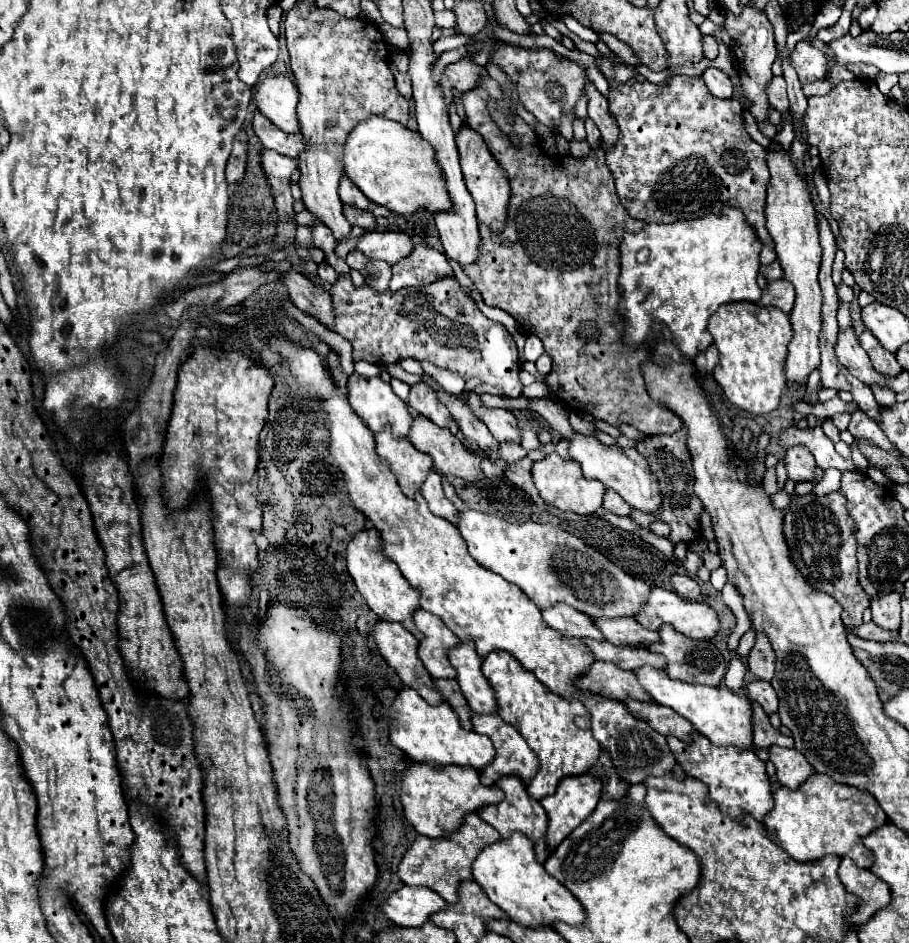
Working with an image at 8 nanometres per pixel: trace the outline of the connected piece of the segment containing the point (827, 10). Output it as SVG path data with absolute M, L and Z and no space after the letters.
M830 1L823 4L821 10L815 16L815 22L811 31L809 32L809 37L811 39L816 38L819 29L827 27L828 23L836 23L842 14L842 8L836 6Z

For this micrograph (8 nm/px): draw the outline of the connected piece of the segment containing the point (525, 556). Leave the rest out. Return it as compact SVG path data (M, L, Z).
M443 477L443 489L447 499L457 507L459 511L459 533L465 539L471 557L481 563L485 569L503 575L509 583L517 583L521 587L521 591L539 607L545 609L547 605L553 605L555 601L563 601L571 607L575 607L581 613L591 615L593 619L597 617L633 617L639 611L639 605L643 601L647 601L647 593L649 587L639 581L633 579L631 575L627 575L625 571L621 571L617 565L613 565L607 557L603 557L599 551L587 547L581 539L577 539L575 535L563 531L557 525L541 525L541 523L533 523L531 519L519 519L519 517L511 517L506 515L506 519L501 517L493 517L481 511L473 511L469 509L457 495L453 485Z

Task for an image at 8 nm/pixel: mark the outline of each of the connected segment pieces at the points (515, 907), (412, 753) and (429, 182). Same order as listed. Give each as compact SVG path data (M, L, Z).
M511 833L509 839L495 841L481 849L473 861L473 879L481 885L487 897L499 905L511 921L519 921L525 927L549 927L555 921L579 925L585 919L585 911L573 893L569 893L545 867L535 859L533 843L523 833Z
M403 687L397 691L391 709L397 715L389 723L389 741L405 751L413 761L431 765L469 765L479 771L495 757L491 739L475 731L465 731L445 701L439 705L429 705L415 689Z
M367 117L359 121L347 135L343 147L343 173L359 187L363 195L375 205L383 205L399 215L411 215L419 207L427 211L449 211L451 199L447 197L445 179L435 163L433 149L417 133L391 121L387 117Z

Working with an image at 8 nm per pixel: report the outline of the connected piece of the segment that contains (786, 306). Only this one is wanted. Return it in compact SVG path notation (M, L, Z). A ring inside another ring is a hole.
M777 279L777 281L769 281L767 289L763 291L759 305L773 305L785 313L791 311L793 307L793 285L785 279Z

